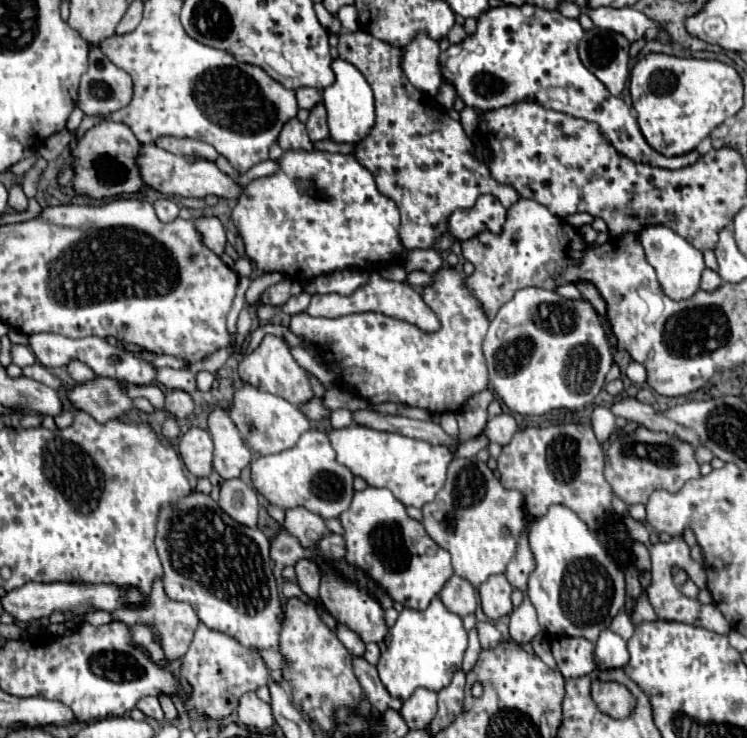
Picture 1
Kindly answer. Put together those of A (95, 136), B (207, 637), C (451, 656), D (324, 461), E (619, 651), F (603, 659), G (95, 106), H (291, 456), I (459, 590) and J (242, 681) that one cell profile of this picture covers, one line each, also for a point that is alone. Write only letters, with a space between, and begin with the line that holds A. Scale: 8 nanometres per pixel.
A
B J
C
D H
E F
G
I

